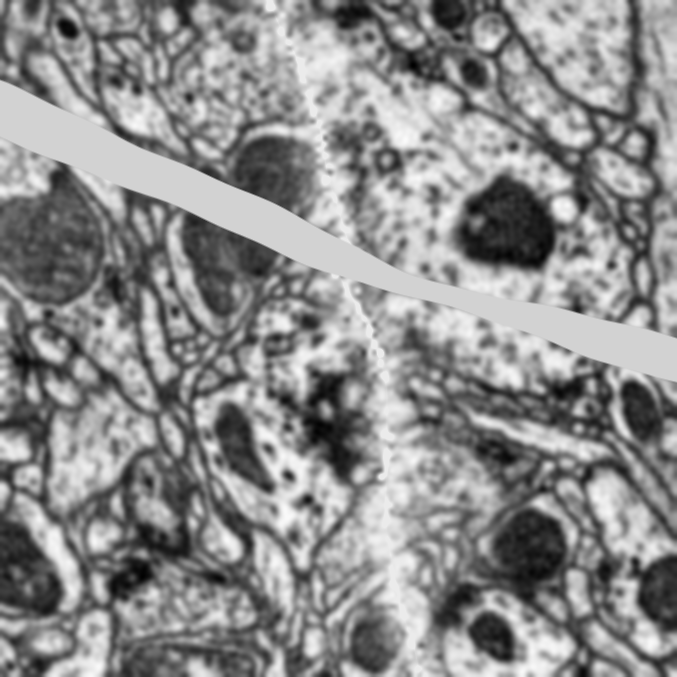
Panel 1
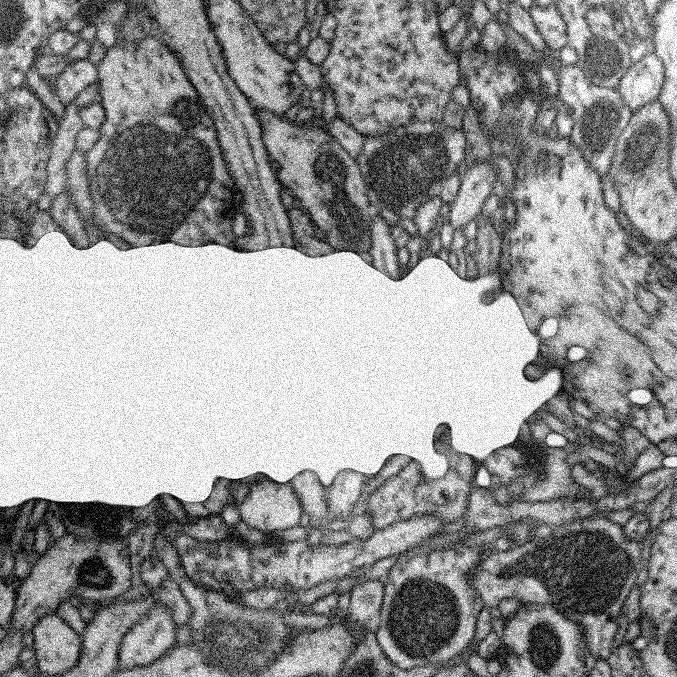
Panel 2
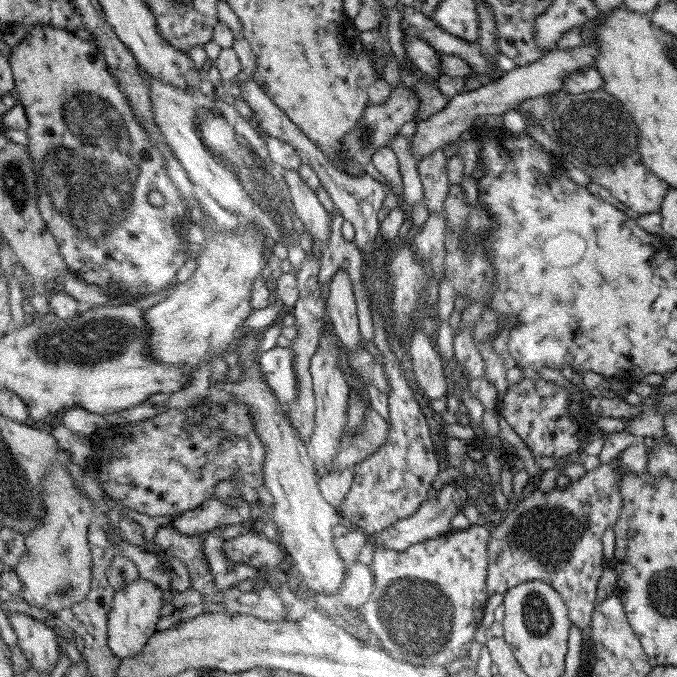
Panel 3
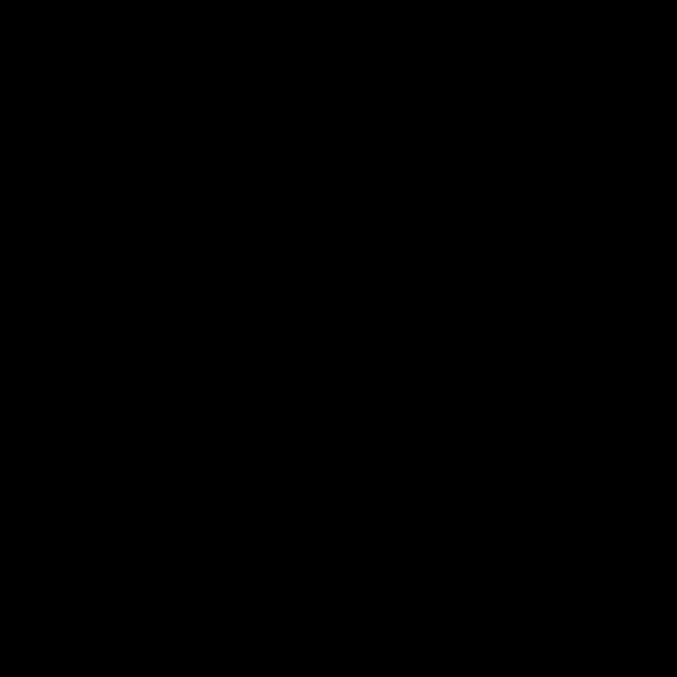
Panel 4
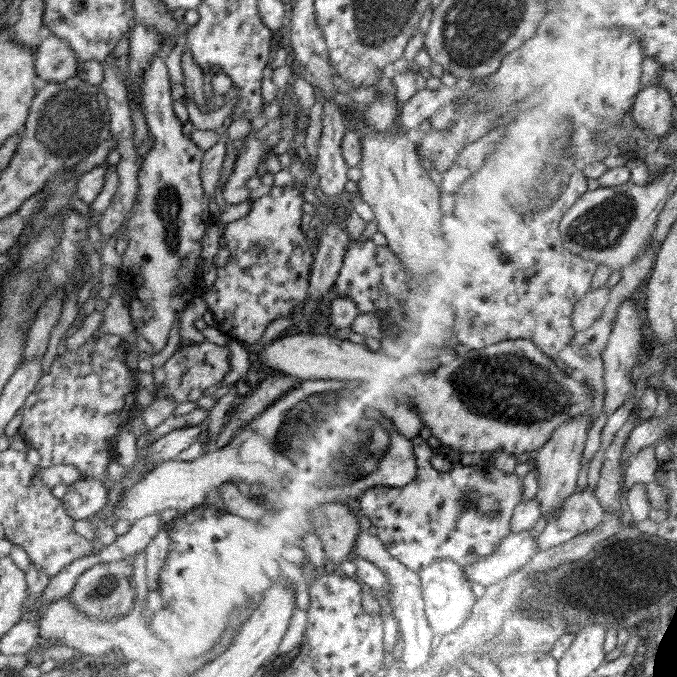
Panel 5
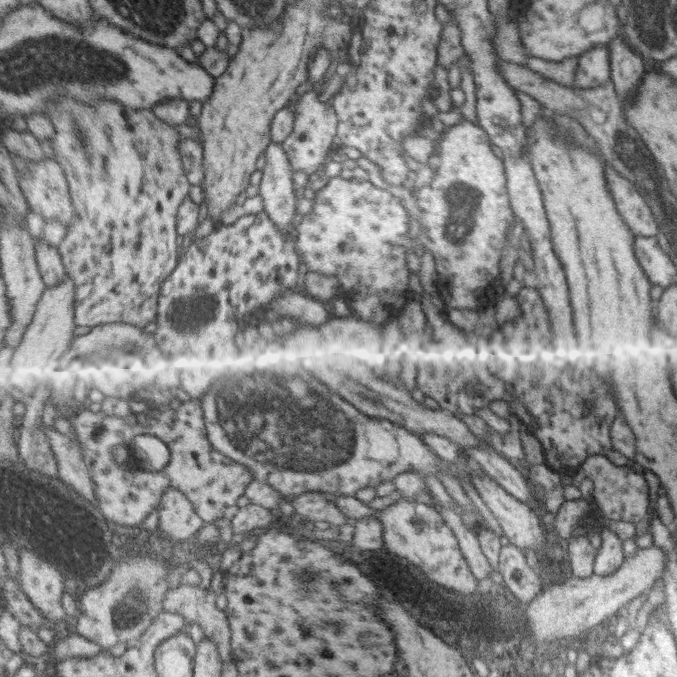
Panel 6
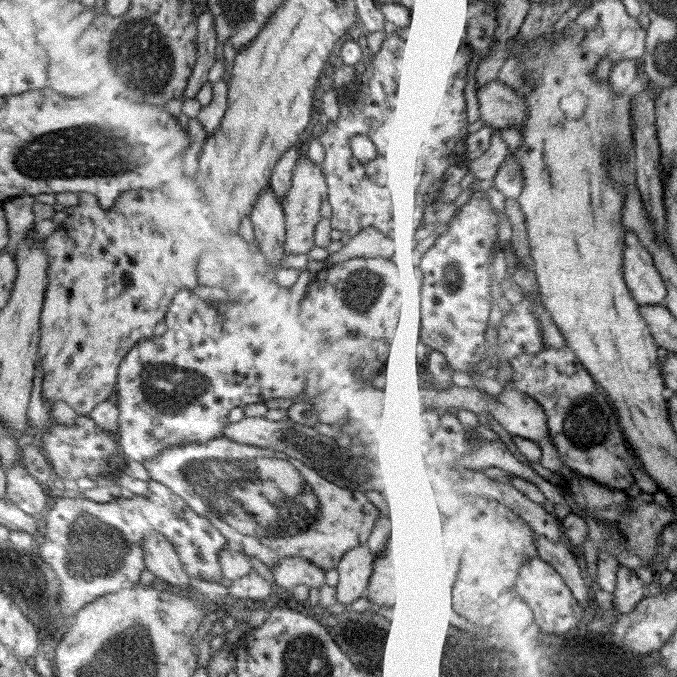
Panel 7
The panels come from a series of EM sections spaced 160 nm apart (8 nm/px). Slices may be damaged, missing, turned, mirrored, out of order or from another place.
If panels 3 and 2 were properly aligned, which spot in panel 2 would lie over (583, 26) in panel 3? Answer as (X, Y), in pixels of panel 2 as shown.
(659, 29)

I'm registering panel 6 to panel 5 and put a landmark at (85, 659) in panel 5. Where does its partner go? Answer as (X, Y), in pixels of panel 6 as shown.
(541, 653)

